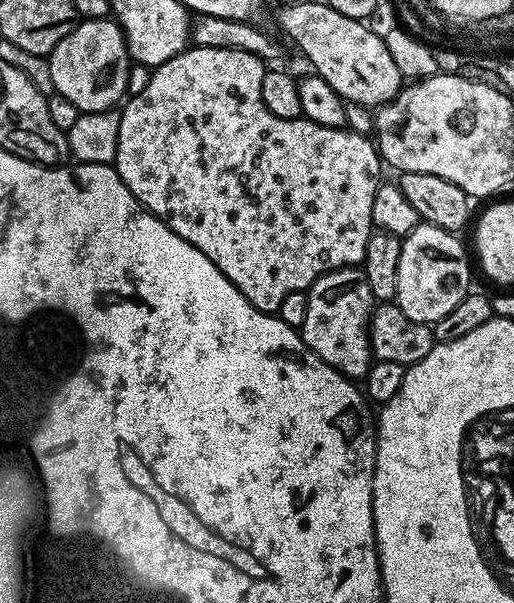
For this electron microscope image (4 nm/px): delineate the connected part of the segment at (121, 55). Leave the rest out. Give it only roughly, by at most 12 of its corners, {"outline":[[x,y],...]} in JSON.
{"outline":[[80,19],[49,57],[55,92],[112,111],[133,61],[114,19]]}

